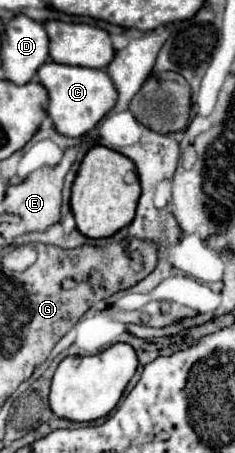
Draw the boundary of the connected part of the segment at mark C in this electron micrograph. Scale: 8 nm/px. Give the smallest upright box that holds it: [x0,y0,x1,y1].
[36,61,118,137]

